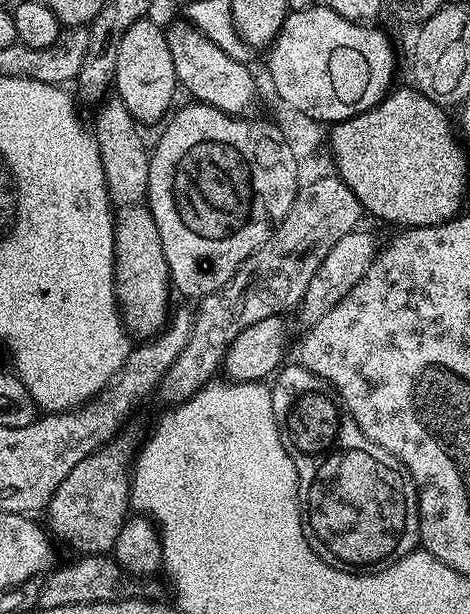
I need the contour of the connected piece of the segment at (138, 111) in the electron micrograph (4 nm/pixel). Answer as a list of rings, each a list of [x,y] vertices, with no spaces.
[[[152,17],[134,21],[134,25],[126,29],[126,37],[122,37],[122,45],[118,45],[114,91],[140,125],[163,120],[173,110],[172,98],[178,92],[174,57],[170,57],[165,28],[160,28]]]

